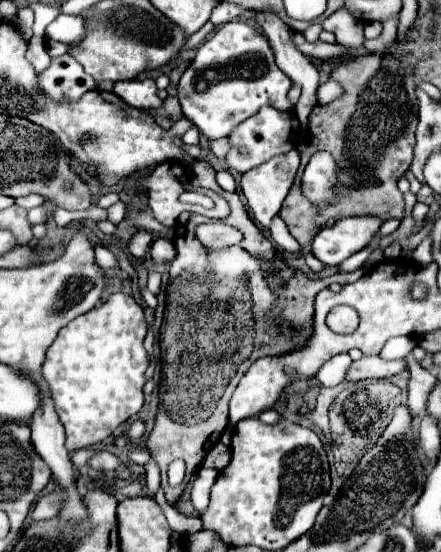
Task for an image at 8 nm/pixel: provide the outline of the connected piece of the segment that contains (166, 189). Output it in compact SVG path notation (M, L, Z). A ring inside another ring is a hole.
M169 163L157 165L145 179L141 179L137 183L137 191L147 193L149 207L153 209L155 219L159 223L163 223L165 227L173 227L177 217L183 211L199 213L199 215L213 217L213 219L225 219L229 215L229 203L213 191L201 191L201 193L209 195L215 201L215 209L203 209L199 205L179 203L179 195L183 191L193 191L193 189L197 191L197 187L193 187L193 185L183 185L181 175Z

